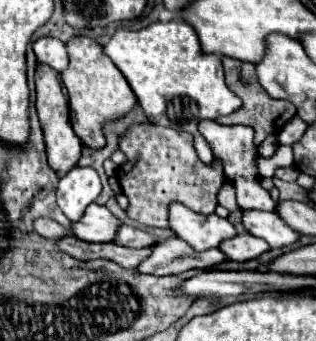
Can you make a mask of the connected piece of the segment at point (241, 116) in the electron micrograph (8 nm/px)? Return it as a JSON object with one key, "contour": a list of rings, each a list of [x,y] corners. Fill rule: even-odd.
{"contour":[[[222,57],[222,65],[224,65],[224,77],[226,77],[228,89],[234,95],[238,95],[244,101],[244,105],[236,113],[230,113],[226,117],[218,117],[216,119],[218,123],[222,123],[222,125],[232,125],[232,123],[250,125],[256,131],[254,143],[260,145],[268,135],[276,135],[296,115],[296,109],[294,109],[292,103],[288,103],[288,101],[276,101],[276,99],[272,99],[272,97],[266,95],[266,91],[260,87],[260,83],[256,79],[252,63],[244,63],[244,61],[236,61],[236,59],[230,59],[230,57]]]}

